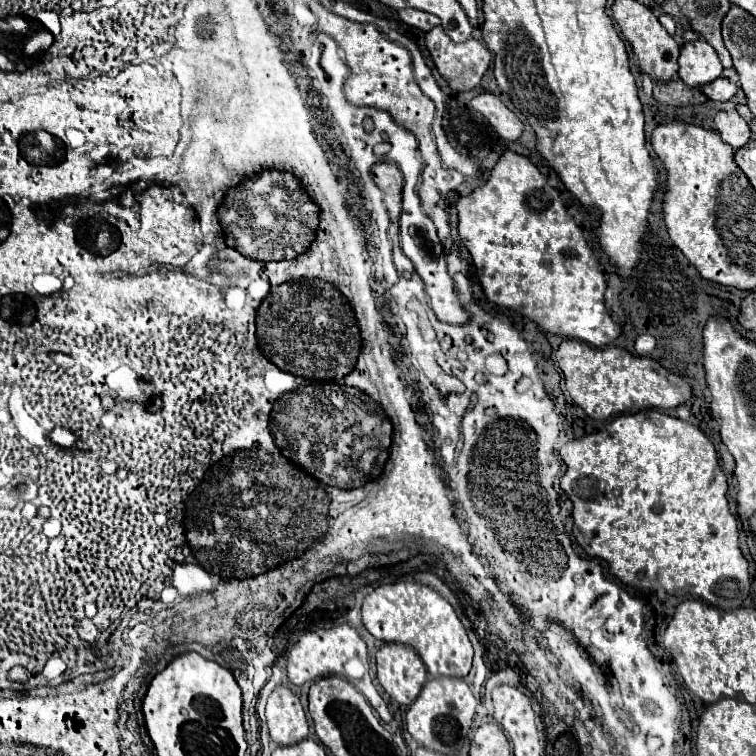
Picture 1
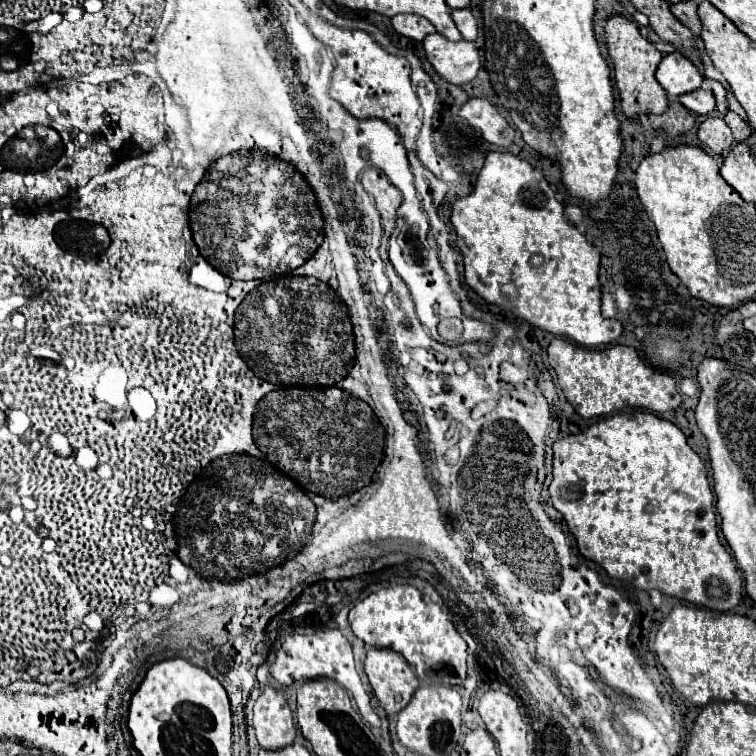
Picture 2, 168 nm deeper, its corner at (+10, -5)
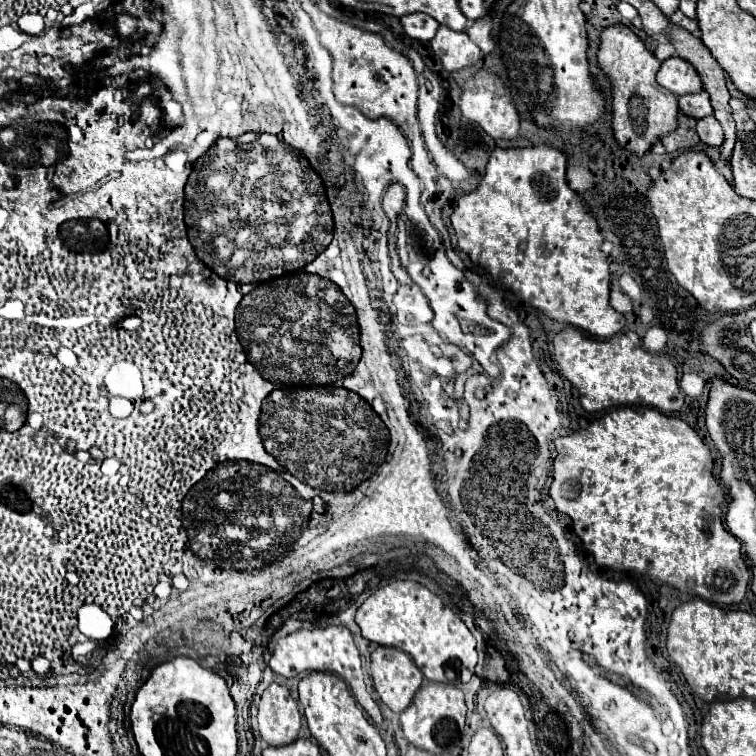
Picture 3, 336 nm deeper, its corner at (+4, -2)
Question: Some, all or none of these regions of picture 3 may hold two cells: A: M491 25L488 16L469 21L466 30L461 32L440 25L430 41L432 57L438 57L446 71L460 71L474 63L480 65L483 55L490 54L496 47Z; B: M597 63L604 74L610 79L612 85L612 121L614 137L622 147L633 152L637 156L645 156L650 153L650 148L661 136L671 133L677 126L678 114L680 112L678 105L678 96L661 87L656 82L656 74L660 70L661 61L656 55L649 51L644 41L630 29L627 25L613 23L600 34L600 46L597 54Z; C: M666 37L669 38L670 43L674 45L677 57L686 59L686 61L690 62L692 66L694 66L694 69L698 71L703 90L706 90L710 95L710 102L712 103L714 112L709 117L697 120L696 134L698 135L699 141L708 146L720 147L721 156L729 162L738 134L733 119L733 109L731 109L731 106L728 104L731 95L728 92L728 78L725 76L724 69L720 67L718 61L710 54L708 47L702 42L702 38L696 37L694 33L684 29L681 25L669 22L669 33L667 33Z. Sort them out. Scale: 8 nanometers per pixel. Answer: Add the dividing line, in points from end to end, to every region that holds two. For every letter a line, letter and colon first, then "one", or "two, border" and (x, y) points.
A: two, border (465, 31), (467, 36), (484, 54)
B: one
C: two, border (713, 113), (713, 116), (721, 124), (723, 131), (724, 137), (721, 147)

